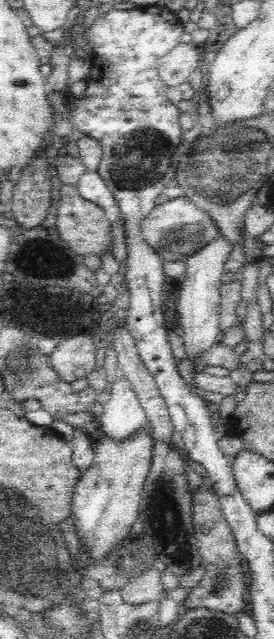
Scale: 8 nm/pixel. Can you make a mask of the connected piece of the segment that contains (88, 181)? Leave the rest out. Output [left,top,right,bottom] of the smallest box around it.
[76,172,120,223]

